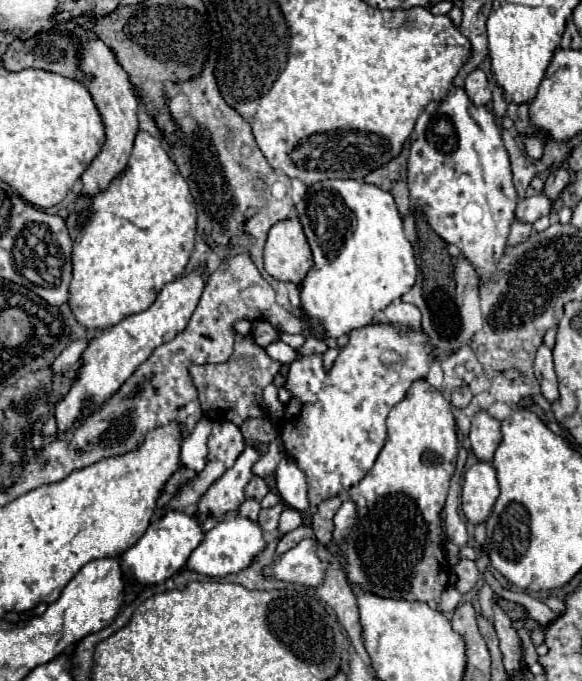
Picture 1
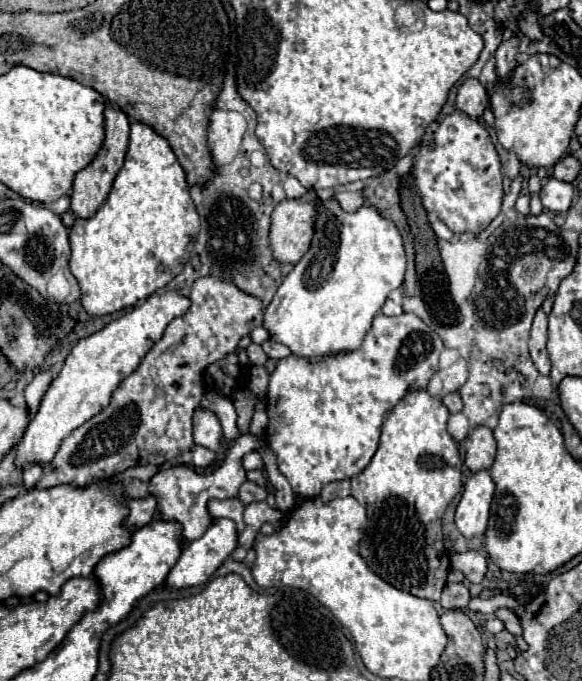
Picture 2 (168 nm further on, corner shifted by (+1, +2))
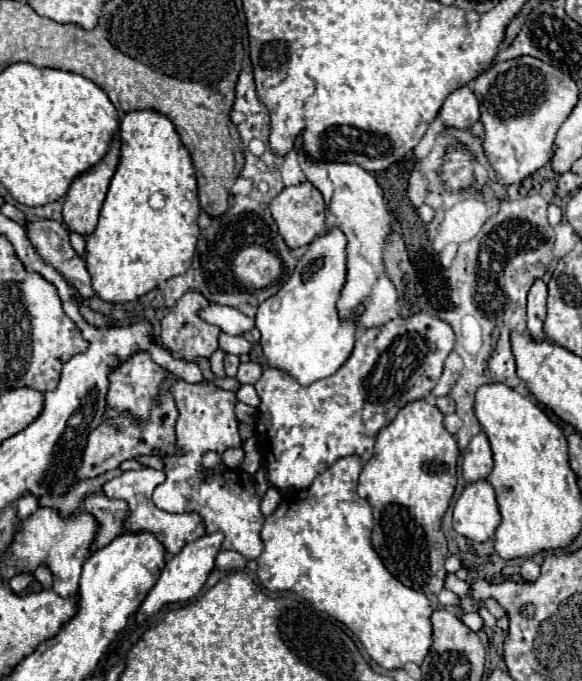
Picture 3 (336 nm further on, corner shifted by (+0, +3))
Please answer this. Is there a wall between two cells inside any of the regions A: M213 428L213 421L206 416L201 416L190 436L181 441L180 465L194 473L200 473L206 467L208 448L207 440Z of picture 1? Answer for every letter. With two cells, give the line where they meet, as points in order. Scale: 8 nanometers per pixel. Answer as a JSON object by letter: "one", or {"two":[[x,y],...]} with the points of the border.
{"A":"one"}

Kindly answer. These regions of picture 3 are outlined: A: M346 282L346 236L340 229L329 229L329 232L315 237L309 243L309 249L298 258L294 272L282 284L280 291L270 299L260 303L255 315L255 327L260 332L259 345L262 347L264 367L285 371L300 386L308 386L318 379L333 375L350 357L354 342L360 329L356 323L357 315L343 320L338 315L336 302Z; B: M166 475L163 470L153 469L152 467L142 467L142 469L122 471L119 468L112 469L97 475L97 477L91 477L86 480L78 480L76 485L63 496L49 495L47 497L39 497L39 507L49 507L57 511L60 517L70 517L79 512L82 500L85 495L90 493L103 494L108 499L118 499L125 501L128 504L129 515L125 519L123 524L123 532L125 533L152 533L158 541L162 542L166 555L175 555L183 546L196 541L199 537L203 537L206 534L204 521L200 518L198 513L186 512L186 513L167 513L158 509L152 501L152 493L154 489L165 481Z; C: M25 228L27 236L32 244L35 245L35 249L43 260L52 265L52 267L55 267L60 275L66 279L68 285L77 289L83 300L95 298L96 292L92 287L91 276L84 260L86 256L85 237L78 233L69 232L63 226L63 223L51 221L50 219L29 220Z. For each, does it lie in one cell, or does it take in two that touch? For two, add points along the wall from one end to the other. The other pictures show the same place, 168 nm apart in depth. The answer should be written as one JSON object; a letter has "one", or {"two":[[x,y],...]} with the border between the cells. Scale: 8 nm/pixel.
{"A":"one","B":{"two":[[123,472],[107,480],[101,486],[102,493]]},"C":{"two":[[69,232],[69,245],[83,259]]}}

